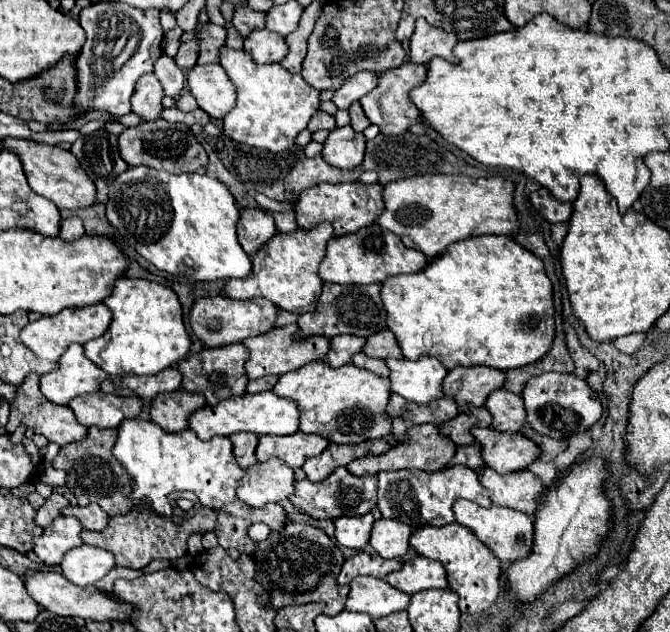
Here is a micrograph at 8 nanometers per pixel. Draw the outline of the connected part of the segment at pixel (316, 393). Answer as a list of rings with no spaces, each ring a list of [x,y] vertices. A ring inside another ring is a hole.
[[[327,362],[305,364],[299,370],[283,374],[273,392],[299,404],[301,432],[319,434],[335,444],[359,444],[391,434],[391,418],[387,418],[385,412],[391,396],[389,378],[371,374],[355,364],[347,364],[343,368],[331,368]]]

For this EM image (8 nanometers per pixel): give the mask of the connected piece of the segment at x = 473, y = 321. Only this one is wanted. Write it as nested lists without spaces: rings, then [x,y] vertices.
[[[479,236],[479,238],[467,238],[463,242],[453,244],[443,256],[435,258],[433,262],[427,264],[425,270],[419,270],[415,274],[401,274],[401,276],[391,276],[381,284],[381,298],[387,310],[387,328],[397,336],[397,342],[403,350],[403,356],[409,360],[417,360],[421,356],[435,356],[447,370],[455,366],[491,366],[497,370],[511,370],[519,368],[531,362],[537,362],[551,350],[551,342],[555,336],[555,308],[553,308],[553,286],[551,280],[545,274],[545,264],[541,258],[519,246],[513,238],[509,236]]]

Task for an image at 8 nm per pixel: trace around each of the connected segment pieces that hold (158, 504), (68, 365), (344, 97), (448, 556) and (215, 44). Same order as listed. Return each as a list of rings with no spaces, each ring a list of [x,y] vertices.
[[[139,418],[121,422],[113,454],[133,478],[133,504],[139,504],[143,498],[147,498],[153,510],[167,518],[173,518],[169,504],[171,492],[195,492],[203,506],[221,510],[227,502],[235,500],[239,478],[245,474],[245,470],[235,462],[233,444],[227,436],[215,436],[205,442],[193,430],[171,434],[163,432],[155,422],[145,422]]]
[[[71,344],[59,360],[59,370],[41,376],[41,392],[55,404],[67,404],[79,394],[99,392],[105,378],[107,372],[83,354],[83,346]]]
[[[361,70],[359,74],[351,76],[333,96],[333,102],[337,108],[347,110],[353,102],[361,100],[367,92],[371,92],[375,88],[375,82],[379,82],[379,74],[377,72],[369,72],[369,70]]]
[[[453,522],[447,526],[423,526],[415,530],[409,542],[421,556],[429,560],[437,560],[445,566],[449,588],[459,594],[461,612],[477,614],[487,610],[497,600],[501,590],[499,560],[495,558],[495,554],[491,554],[491,550],[487,550],[487,546],[483,546],[483,542],[479,542],[471,534],[471,530],[467,530],[465,526],[459,526],[459,522]]]
[[[197,24],[197,28],[199,28],[197,38],[201,38],[203,42],[197,64],[219,62],[219,54],[221,54],[221,48],[225,46],[227,30],[221,26],[211,26],[211,24]]]

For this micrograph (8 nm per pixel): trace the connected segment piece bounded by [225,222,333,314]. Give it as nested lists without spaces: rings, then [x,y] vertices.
[[[323,222],[313,230],[295,230],[289,234],[277,232],[259,252],[253,254],[253,270],[249,278],[229,280],[225,284],[225,292],[231,298],[247,300],[247,298],[267,298],[275,306],[287,312],[305,314],[307,310],[315,310],[315,302],[319,300],[319,290],[323,290],[323,280],[319,278],[319,264],[327,254],[327,242],[333,238],[333,226]]]

